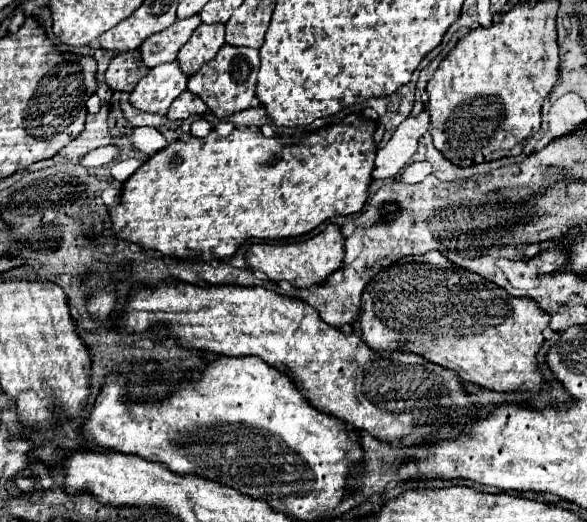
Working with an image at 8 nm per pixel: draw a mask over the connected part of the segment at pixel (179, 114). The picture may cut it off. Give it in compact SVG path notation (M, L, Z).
M184 92L180 94L180 98L176 98L176 102L172 102L170 110L168 110L168 118L170 120L182 120L182 118L188 118L188 116L194 116L194 114L204 114L208 110L208 106L204 102L200 102L202 98L198 98L196 94L192 92Z

